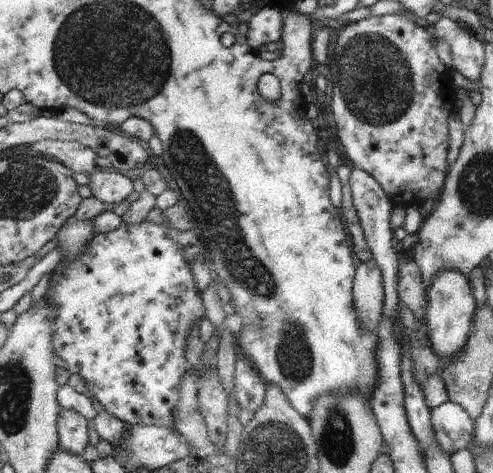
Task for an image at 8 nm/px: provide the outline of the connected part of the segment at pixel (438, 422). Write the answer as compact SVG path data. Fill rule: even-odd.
M447 401L430 408L430 420L438 446L451 456L458 450L468 448L473 440L474 420L462 406Z

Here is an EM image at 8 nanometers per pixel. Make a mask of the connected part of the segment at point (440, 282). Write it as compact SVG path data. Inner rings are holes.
M446 270L440 272L432 285L427 287L427 305L426 305L426 327L427 336L430 340L432 350L436 356L446 358L446 361L452 360L466 344L468 332L472 328L474 321L474 310L476 310L476 300L469 279L466 275L456 272L456 270Z

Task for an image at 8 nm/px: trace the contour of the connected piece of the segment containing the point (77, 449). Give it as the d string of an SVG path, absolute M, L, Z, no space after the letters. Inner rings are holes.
M62 408L58 426L61 432L61 446L82 456L90 444L89 419L77 410Z

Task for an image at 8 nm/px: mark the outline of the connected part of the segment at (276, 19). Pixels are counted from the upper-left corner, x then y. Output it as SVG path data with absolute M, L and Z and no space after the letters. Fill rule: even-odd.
M264 7L258 14L252 15L247 23L247 41L250 50L258 52L270 42L280 42L284 26L284 16L276 7Z

